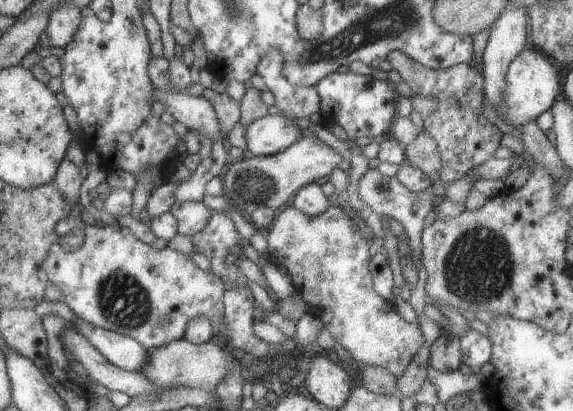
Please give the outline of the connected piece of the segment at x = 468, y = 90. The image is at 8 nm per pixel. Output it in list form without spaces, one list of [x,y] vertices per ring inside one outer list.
[[[391,50],[385,57],[391,69],[395,69],[413,94],[422,97],[431,97],[437,101],[432,113],[422,117],[423,130],[436,142],[441,157],[440,179],[430,185],[435,193],[433,211],[444,196],[442,184],[452,183],[466,173],[472,171],[474,166],[490,159],[494,151],[500,146],[502,132],[490,123],[482,113],[483,77],[479,66],[461,63],[449,68],[428,69],[414,61],[401,51]]]

